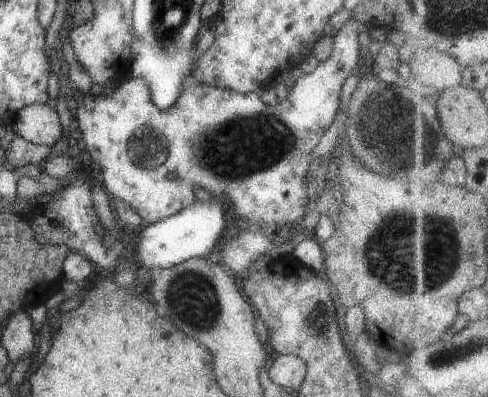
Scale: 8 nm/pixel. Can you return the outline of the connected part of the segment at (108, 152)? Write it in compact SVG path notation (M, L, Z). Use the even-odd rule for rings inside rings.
M350 16L350 18L342 24L342 28L332 36L334 46L332 47L330 56L328 56L324 62L320 62L318 68L316 68L314 72L300 76L300 78L296 80L293 88L289 89L289 97L279 104L272 106L264 104L258 93L240 94L230 89L222 89L209 85L202 88L202 84L200 84L198 80L189 79L185 80L184 92L180 94L176 103L166 109L160 109L151 102L151 93L147 87L147 83L139 77L120 79L117 82L117 87L114 92L108 94L108 96L83 95L84 98L82 98L82 102L80 102L78 108L76 108L76 116L78 118L77 126L82 132L82 138L86 143L86 147L88 147L88 152L92 157L92 161L94 161L94 166L101 170L100 182L106 193L110 198L118 198L124 201L125 204L130 204L132 209L134 209L139 215L139 218L142 218L142 221L149 225L159 222L162 218L169 218L174 214L178 214L182 208L190 206L190 204L194 202L194 198L196 198L196 196L194 196L194 188L196 188L196 186L206 188L206 190L208 190L210 194L214 194L214 196L222 196L222 194L226 194L226 196L230 198L230 202L234 204L234 212L236 212L238 216L248 218L250 222L257 223L264 228L270 226L282 226L305 218L307 215L309 198L307 188L303 186L302 181L306 180L306 176L310 169L310 153L316 148L322 136L324 136L325 131L330 128L335 120L335 115L341 105L340 93L342 85L346 78L351 74L361 72L358 67L360 60L359 51L362 49L359 44L359 33L361 32L363 22L360 22L361 20L358 20L357 18L353 19L352 17L353 16ZM170 172L176 172L176 178L174 178L174 180L168 178Z

